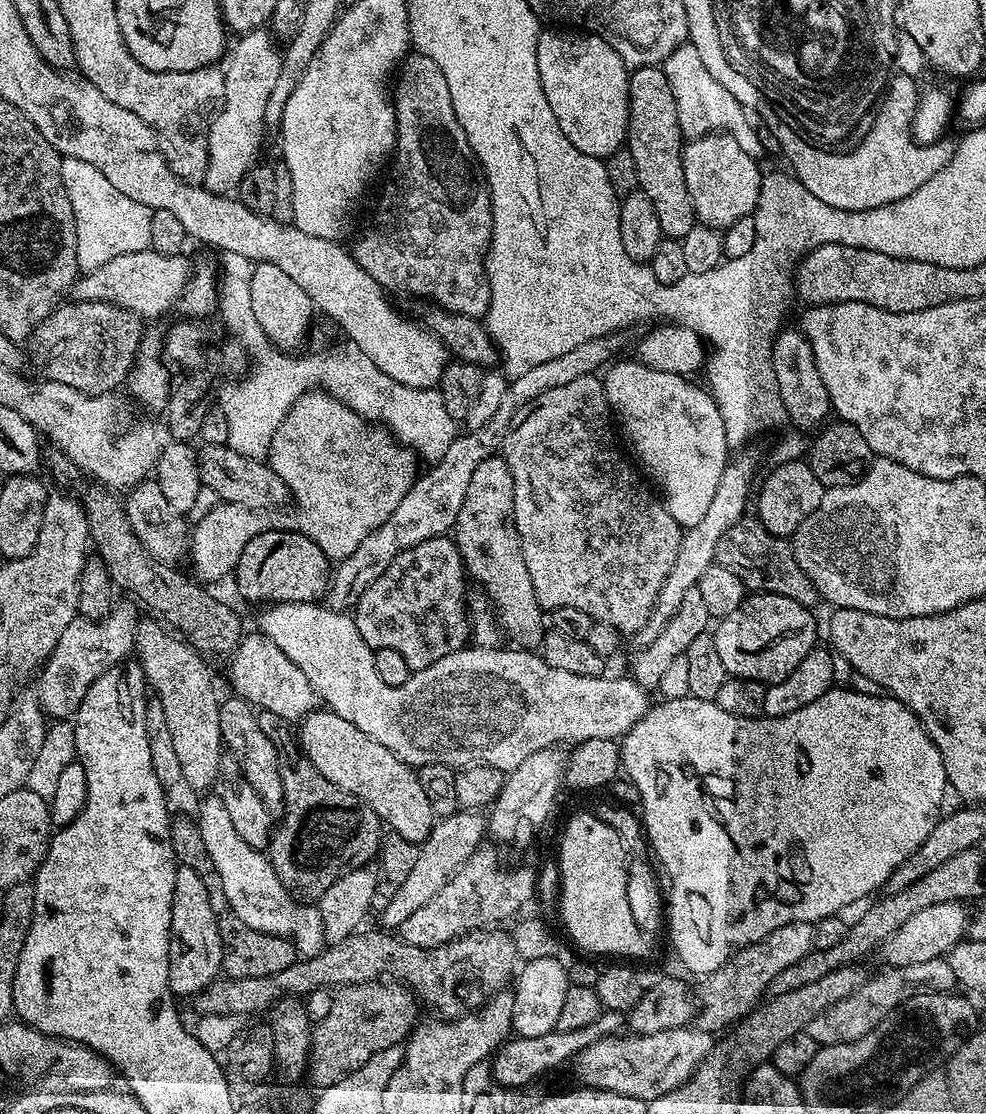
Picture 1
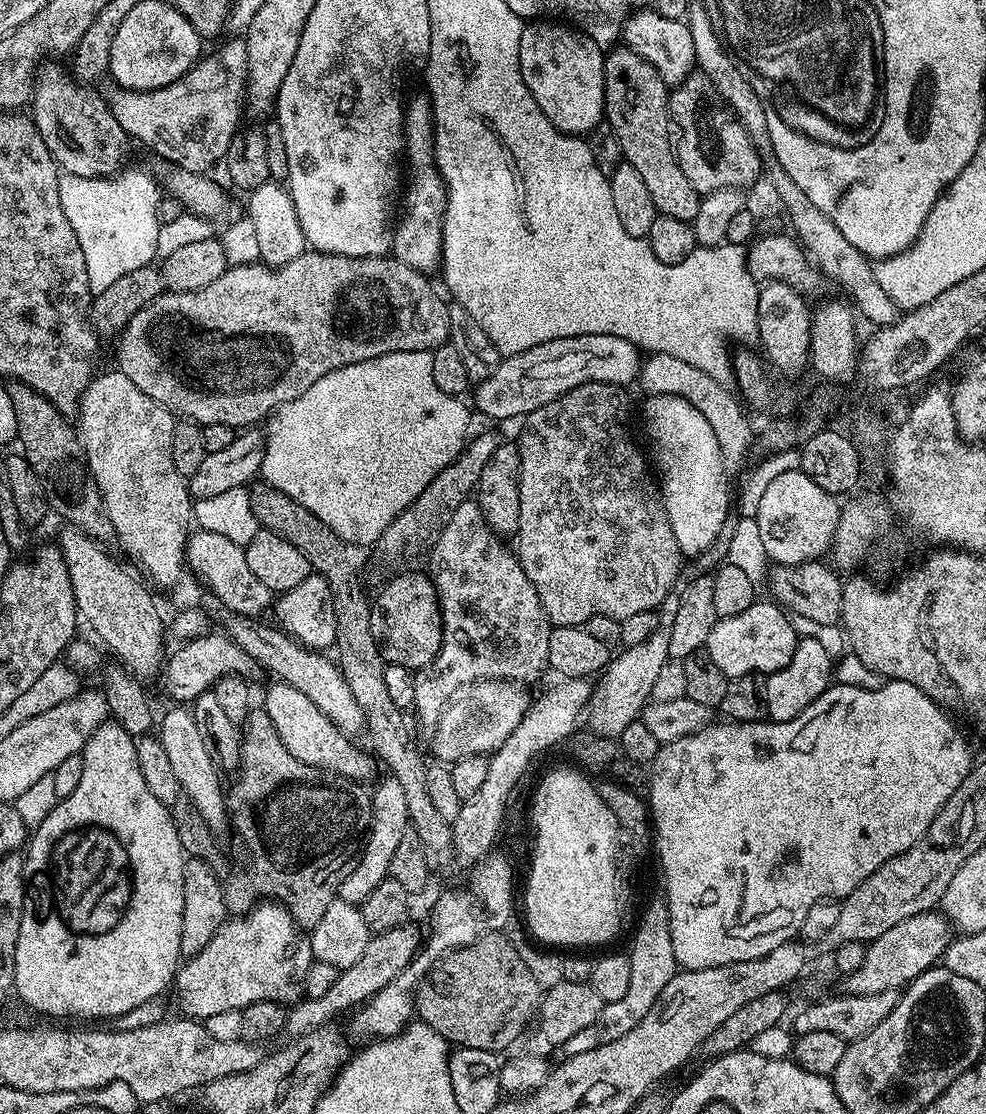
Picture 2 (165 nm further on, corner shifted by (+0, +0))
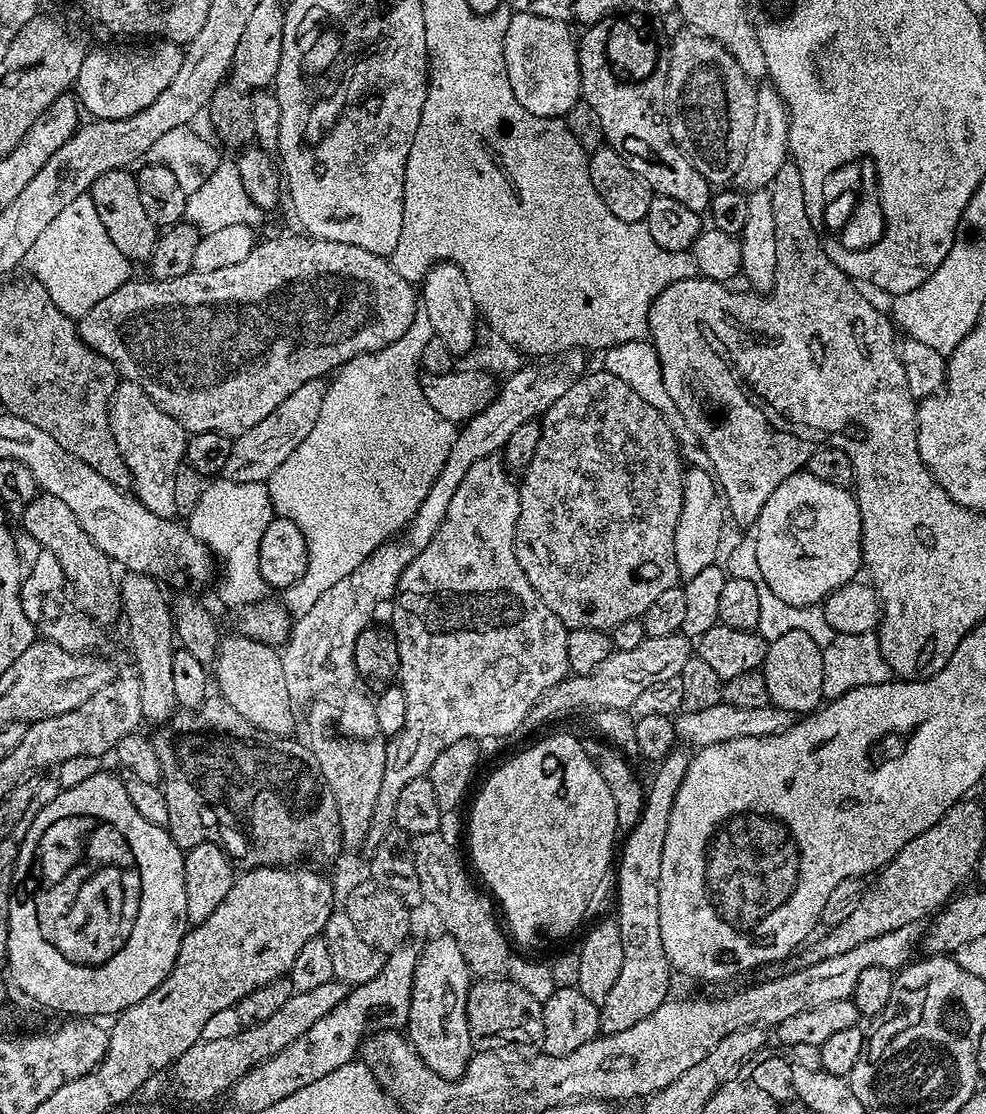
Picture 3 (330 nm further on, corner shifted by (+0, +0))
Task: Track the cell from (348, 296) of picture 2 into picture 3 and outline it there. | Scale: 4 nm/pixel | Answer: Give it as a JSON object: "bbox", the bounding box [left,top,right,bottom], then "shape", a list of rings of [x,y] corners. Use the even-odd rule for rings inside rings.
{"bbox":[79,235,418,438],"shape":[[[299,235],[276,236],[273,240],[262,241],[261,244],[259,241],[250,250],[250,254],[246,254],[246,258],[238,262],[238,266],[225,266],[223,270],[205,272],[193,270],[184,276],[165,280],[130,278],[122,286],[118,286],[114,294],[106,294],[106,298],[102,298],[98,306],[93,306],[88,313],[79,317],[80,336],[94,351],[106,357],[123,379],[142,386],[142,390],[146,390],[154,406],[170,414],[174,422],[184,427],[185,433],[217,432],[233,438],[240,436],[246,430],[250,430],[250,426],[262,422],[262,418],[266,418],[266,414],[272,413],[286,398],[290,398],[290,394],[294,394],[298,386],[327,377],[329,373],[339,369],[341,364],[345,364],[360,352],[382,350],[395,340],[402,339],[418,311],[418,294],[415,289],[412,290],[413,281],[402,278],[402,274],[394,270],[388,256],[379,256],[370,250],[362,250],[362,246],[354,246],[350,242],[330,242],[317,236]]]}

